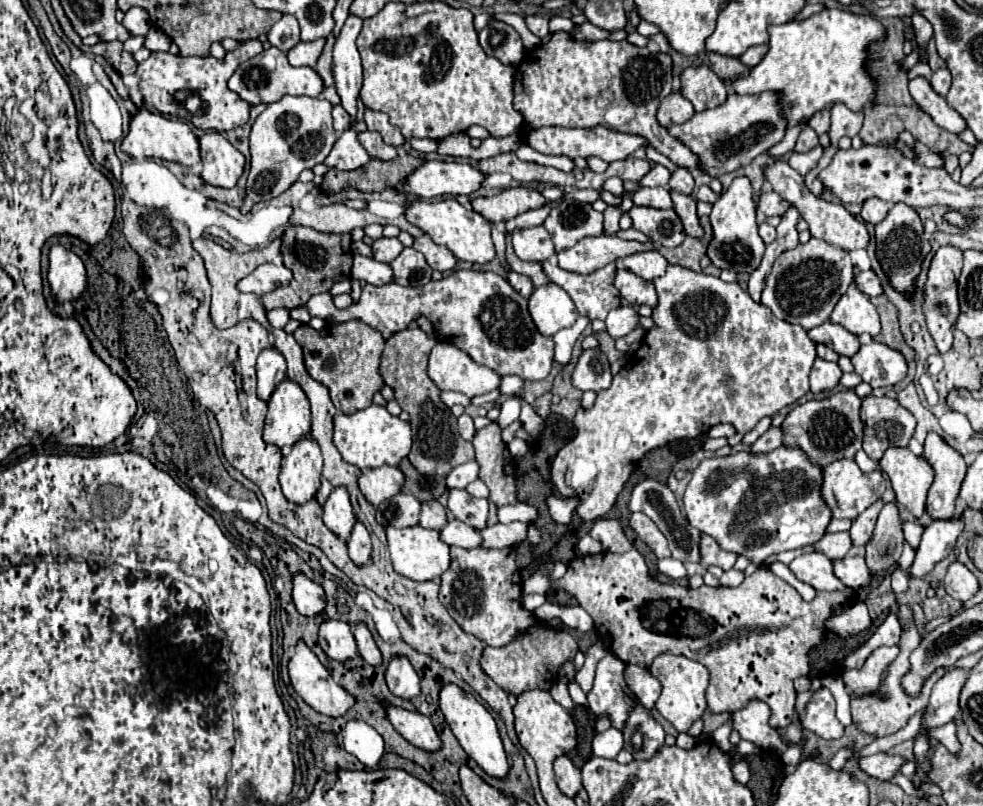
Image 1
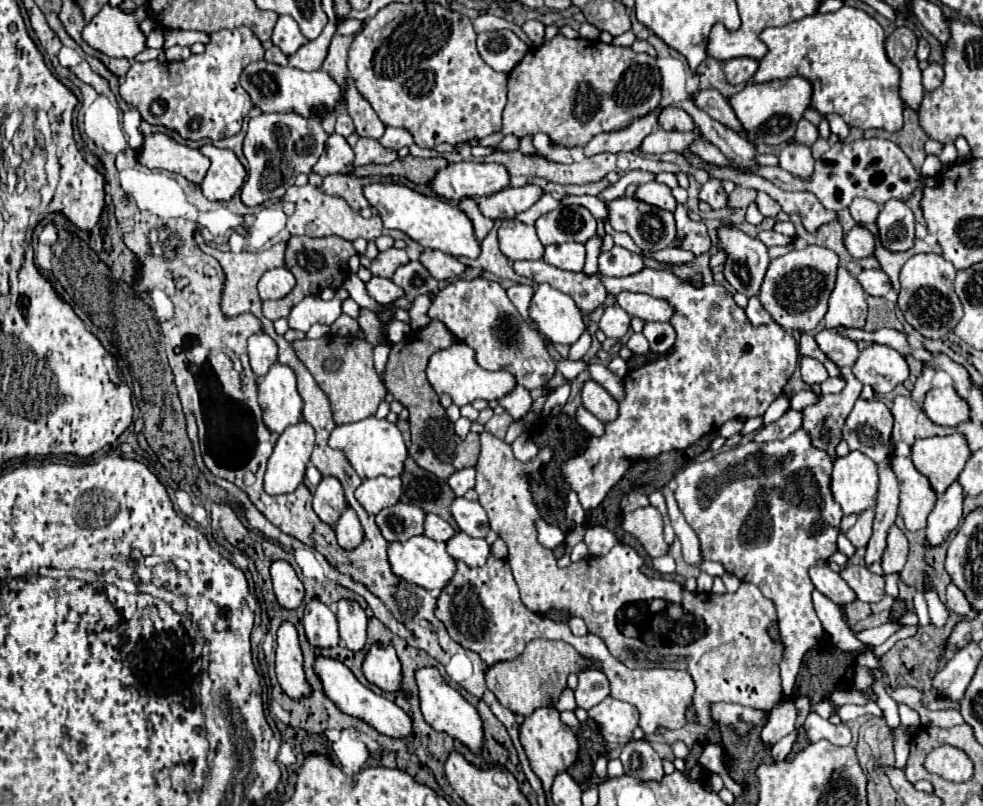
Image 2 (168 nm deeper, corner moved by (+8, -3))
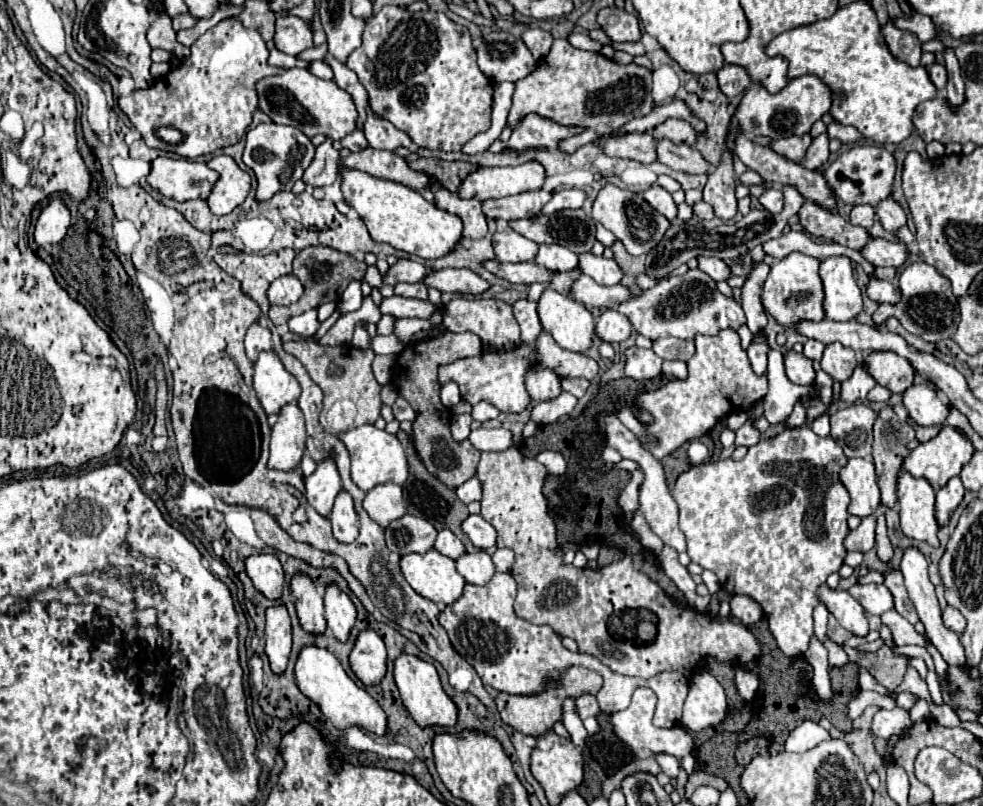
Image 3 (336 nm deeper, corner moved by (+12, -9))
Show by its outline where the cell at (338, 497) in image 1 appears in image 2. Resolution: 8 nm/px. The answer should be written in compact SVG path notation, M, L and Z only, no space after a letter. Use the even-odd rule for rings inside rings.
M324 477L314 491L314 513L330 527L338 523L338 517L346 509L344 489L336 477Z

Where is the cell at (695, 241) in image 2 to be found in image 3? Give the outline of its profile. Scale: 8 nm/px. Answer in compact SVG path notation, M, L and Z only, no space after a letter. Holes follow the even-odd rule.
M698 257L698 263L700 263L700 269L704 273L708 273L714 281L728 281L732 277L730 267L722 259L716 259L716 257Z

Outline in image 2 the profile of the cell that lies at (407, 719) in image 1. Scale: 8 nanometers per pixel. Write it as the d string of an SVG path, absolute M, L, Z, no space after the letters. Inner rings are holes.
M318 657L316 663L314 663L314 669L316 669L318 677L320 677L322 683L324 683L326 695L328 695L344 713L366 721L366 723L372 725L378 733L388 735L388 737L394 737L394 739L402 739L402 737L408 737L408 735L412 733L412 719L410 719L410 715L404 713L396 703L392 703L392 701L388 701L386 697L376 695L374 691L370 691L368 687L364 687L344 663L340 663L340 661L336 661L336 659Z

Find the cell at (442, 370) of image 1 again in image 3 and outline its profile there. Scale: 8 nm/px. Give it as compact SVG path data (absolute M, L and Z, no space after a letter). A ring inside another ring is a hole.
M542 331L534 343L530 345L520 345L510 351L486 351L478 357L468 357L468 359L458 359L454 363L442 365L438 371L438 381L440 385L448 381L456 381L460 387L460 395L468 403L480 403L488 401L496 405L504 413L522 413L524 409L530 407L532 399L526 391L526 375L530 371L538 369L550 369L558 377L564 379L574 379L574 377L584 377L592 381L598 375L598 363L582 353L574 351L564 351L560 345L552 339L548 331Z

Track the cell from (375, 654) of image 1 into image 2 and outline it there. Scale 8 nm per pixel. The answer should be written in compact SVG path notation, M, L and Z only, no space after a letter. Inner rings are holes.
M338 601L336 609L340 639L350 651L362 651L366 645L366 623L368 617L358 603L352 601Z

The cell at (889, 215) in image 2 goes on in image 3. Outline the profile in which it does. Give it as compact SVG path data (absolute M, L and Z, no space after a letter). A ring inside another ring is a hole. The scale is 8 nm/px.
M892 197L882 199L882 203L876 205L876 215L878 215L882 227L890 233L896 233L902 225L906 225L906 213L900 207L900 203L894 201Z

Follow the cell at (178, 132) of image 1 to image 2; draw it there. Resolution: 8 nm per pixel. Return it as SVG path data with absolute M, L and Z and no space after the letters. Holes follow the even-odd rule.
M152 133L144 137L142 149L138 151L138 163L148 169L180 173L192 183L202 183L210 167L210 161L198 149L182 145L166 133Z

